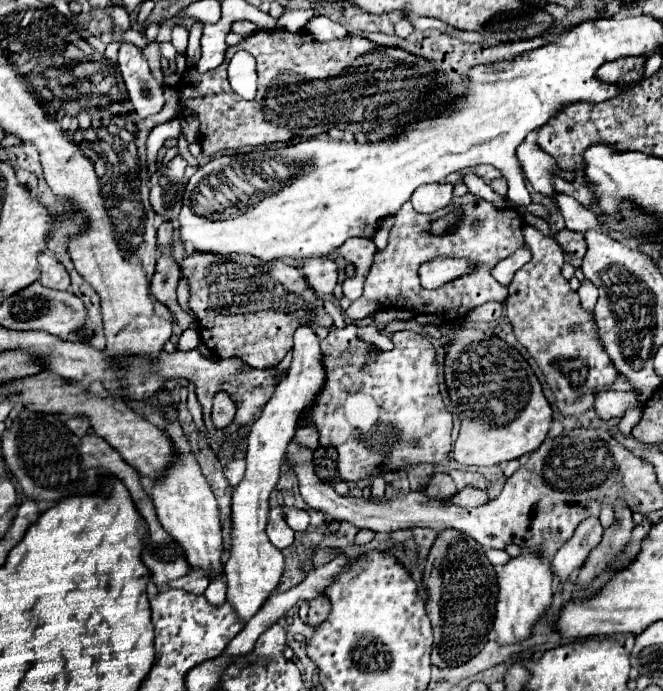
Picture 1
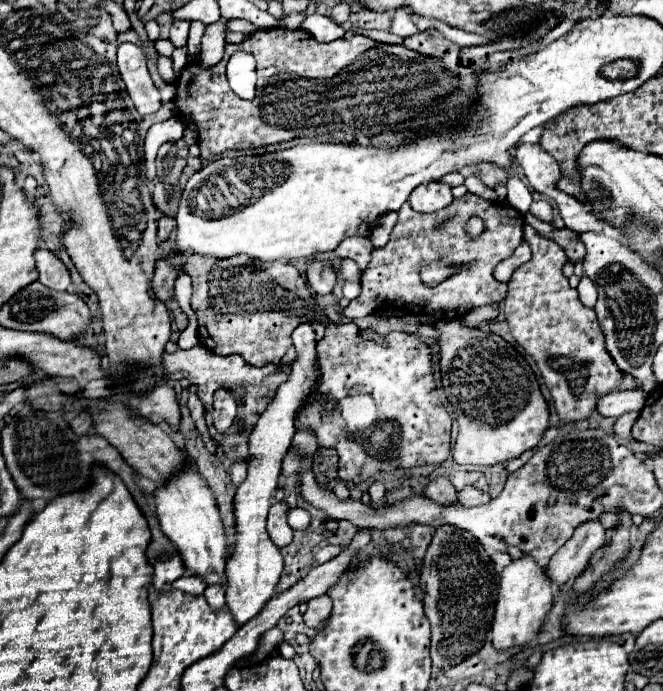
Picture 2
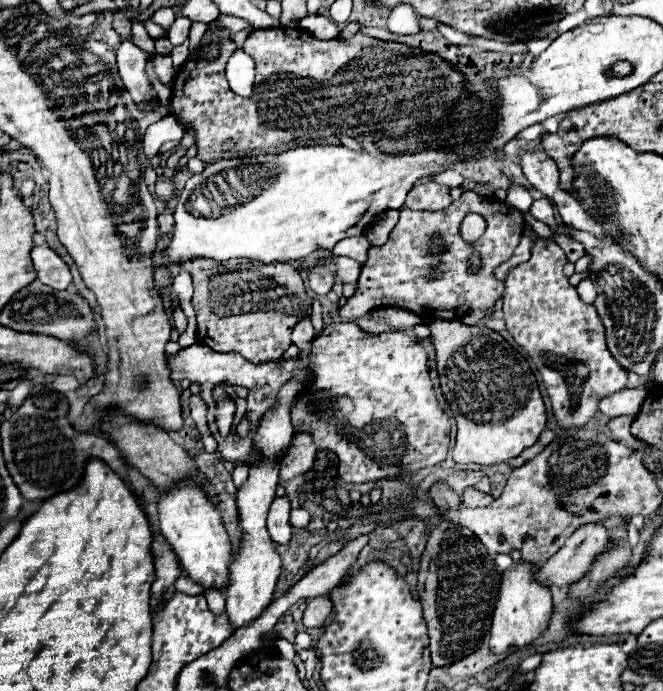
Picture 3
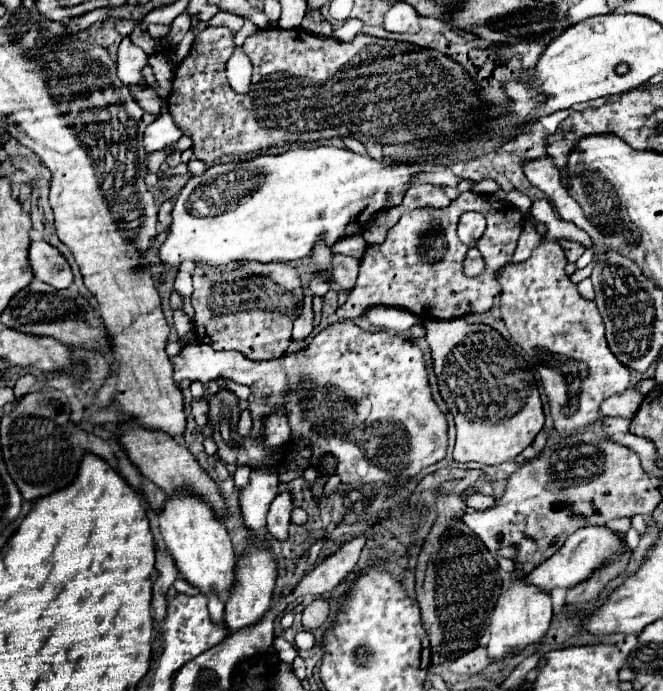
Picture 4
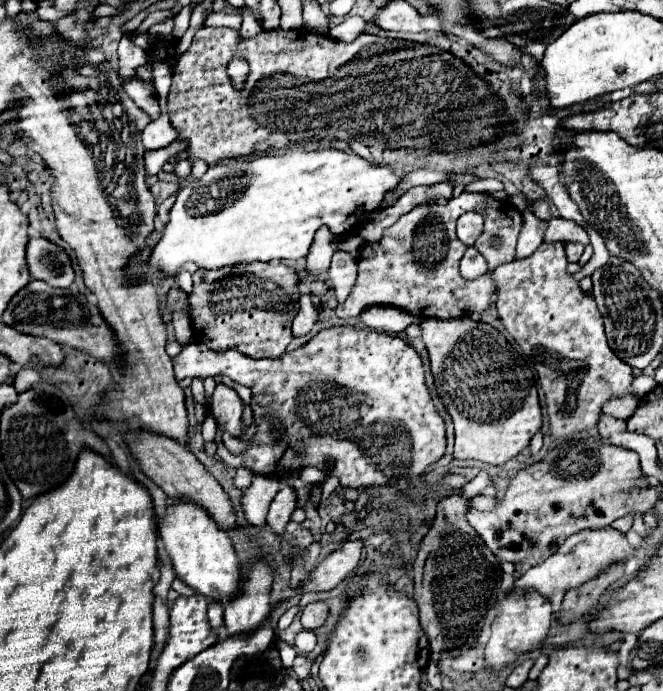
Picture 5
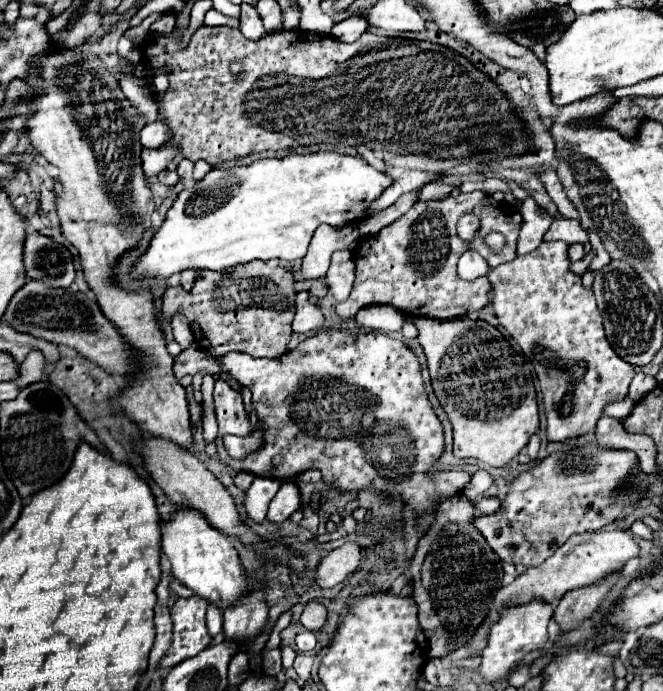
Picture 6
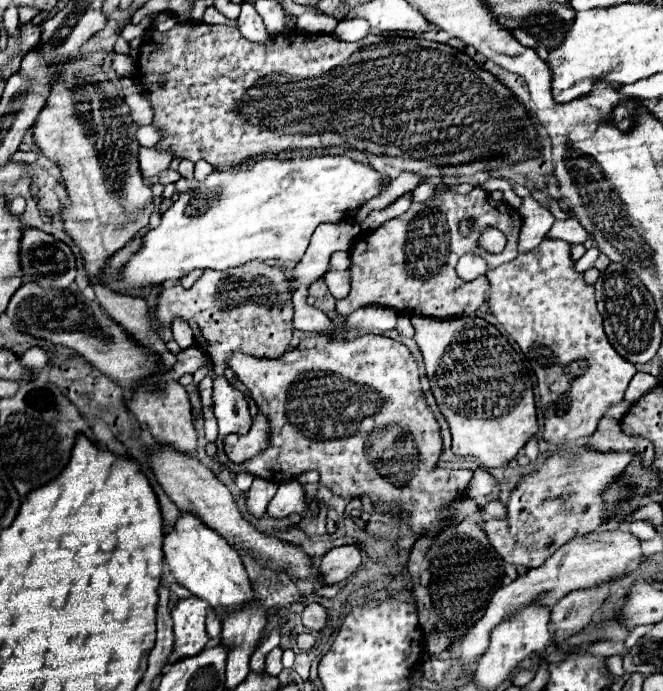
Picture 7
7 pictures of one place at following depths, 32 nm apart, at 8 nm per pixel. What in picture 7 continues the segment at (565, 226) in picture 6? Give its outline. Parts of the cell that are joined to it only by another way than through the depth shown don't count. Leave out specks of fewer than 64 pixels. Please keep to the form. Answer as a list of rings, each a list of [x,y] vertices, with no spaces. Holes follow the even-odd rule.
[[[566,218],[566,220],[556,220],[554,226],[548,232],[548,238],[560,238],[570,244],[583,244],[588,238],[584,226],[576,218]]]

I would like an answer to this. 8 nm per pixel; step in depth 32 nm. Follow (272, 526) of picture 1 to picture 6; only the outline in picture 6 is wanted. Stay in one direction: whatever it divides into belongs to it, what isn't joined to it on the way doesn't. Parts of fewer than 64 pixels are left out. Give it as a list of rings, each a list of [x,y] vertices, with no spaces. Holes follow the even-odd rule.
[[[284,482],[278,490],[278,494],[272,498],[270,508],[268,508],[268,520],[272,522],[282,522],[286,520],[292,512],[302,508],[302,494],[296,482]]]

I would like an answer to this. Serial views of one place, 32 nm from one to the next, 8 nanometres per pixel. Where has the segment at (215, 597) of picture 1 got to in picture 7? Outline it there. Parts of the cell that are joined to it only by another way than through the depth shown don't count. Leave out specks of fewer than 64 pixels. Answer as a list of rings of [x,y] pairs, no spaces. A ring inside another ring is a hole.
[[[208,612],[206,616],[206,630],[208,630],[208,636],[210,638],[218,638],[220,636],[220,630],[222,630],[222,620],[216,620],[216,616],[212,616],[212,612]]]

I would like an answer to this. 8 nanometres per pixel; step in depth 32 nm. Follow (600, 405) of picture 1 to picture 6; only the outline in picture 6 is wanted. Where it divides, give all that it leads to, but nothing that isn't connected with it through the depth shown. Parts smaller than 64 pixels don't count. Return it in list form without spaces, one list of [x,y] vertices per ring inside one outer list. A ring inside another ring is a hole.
[[[624,398],[624,400],[620,400],[620,402],[608,404],[606,410],[604,410],[604,414],[614,416],[614,418],[618,418],[618,420],[624,420],[624,418],[632,412],[632,408],[634,408],[634,402],[628,400],[628,398]]]

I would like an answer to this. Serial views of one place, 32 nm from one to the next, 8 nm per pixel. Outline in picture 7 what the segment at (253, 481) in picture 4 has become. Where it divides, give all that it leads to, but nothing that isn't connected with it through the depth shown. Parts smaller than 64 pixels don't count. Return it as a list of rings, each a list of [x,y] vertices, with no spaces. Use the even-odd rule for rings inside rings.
[[[254,480],[248,490],[248,510],[254,516],[262,516],[266,512],[268,502],[274,498],[278,490],[278,484],[272,484],[268,480]]]

